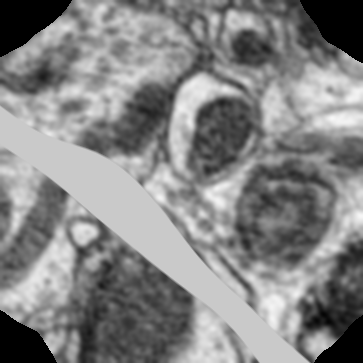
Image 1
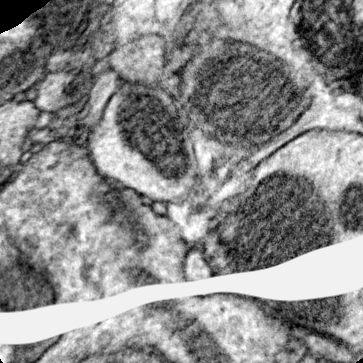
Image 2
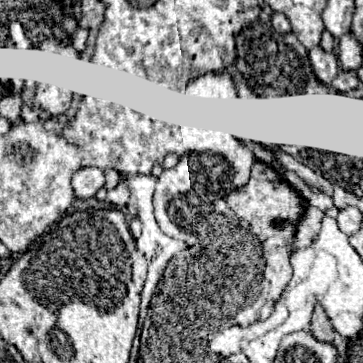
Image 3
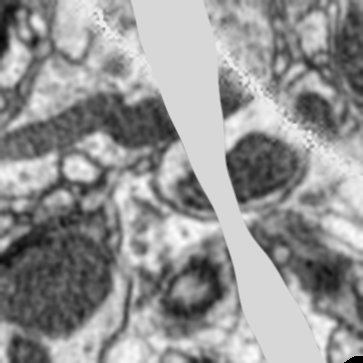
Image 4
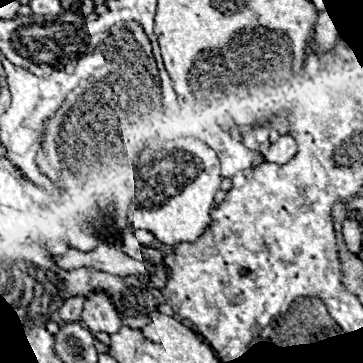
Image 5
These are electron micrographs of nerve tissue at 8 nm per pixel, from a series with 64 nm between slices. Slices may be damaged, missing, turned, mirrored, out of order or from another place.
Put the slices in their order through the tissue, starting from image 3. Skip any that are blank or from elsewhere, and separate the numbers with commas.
3, 5, 2, 1, 4

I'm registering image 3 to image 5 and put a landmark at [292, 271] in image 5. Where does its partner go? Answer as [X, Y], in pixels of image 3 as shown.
[141, 34]

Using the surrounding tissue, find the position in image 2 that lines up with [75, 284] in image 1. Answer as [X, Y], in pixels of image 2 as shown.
[248, 309]

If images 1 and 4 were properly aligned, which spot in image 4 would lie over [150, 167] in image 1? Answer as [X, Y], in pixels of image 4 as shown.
[128, 163]

